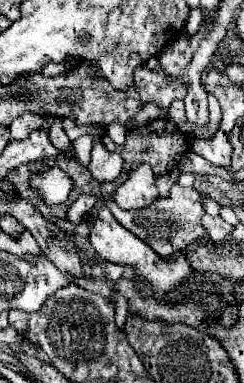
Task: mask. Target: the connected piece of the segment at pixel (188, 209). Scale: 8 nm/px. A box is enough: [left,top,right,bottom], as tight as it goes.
[89,185,205,257]

